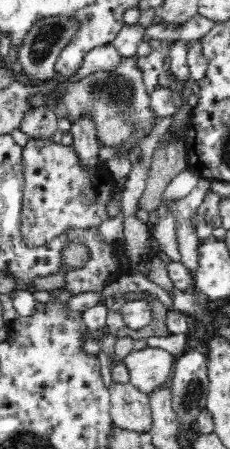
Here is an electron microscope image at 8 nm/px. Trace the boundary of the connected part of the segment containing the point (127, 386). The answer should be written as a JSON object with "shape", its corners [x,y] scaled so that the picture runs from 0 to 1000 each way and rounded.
{"shape":[[[487,851],[478,873],[478,927],[496,949],[539,958],[648,964],[661,953],[661,911],[648,884],[604,873],[570,853]]]}

